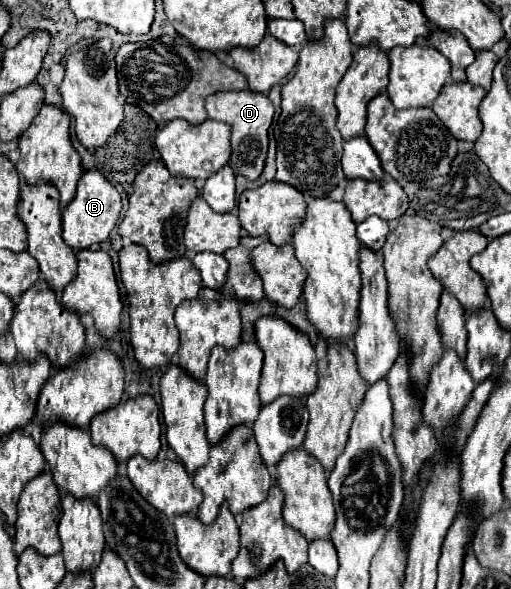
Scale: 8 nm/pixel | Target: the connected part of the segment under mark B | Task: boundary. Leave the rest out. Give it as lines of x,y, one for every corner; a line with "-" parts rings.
89,169
87,173
81,175
75,197
63,209
63,239
65,239
65,243
75,251
99,247
99,243
105,241
109,237
111,229
117,225
119,213
121,213
119,191
103,177
101,171

